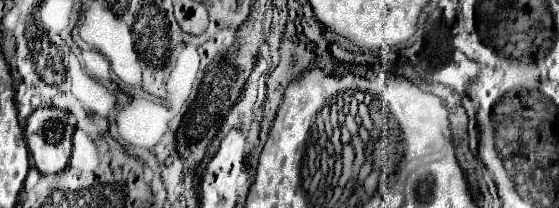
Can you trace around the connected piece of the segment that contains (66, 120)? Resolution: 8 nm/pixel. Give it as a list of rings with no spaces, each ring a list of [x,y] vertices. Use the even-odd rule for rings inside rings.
[[[37,108],[25,124],[25,142],[41,174],[59,174],[67,168],[73,152],[73,132],[75,122],[71,116],[59,108]]]

